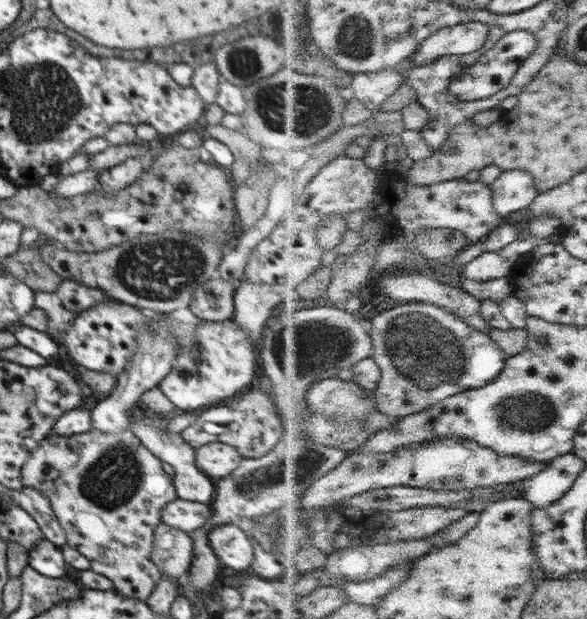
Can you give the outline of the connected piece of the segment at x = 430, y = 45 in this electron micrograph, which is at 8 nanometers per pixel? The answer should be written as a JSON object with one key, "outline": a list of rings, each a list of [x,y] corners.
{"outline":[[[482,21],[443,28],[422,42],[420,50],[416,53],[416,68],[437,62],[442,56],[476,52],[484,48],[488,38],[490,38],[490,25]]]}

